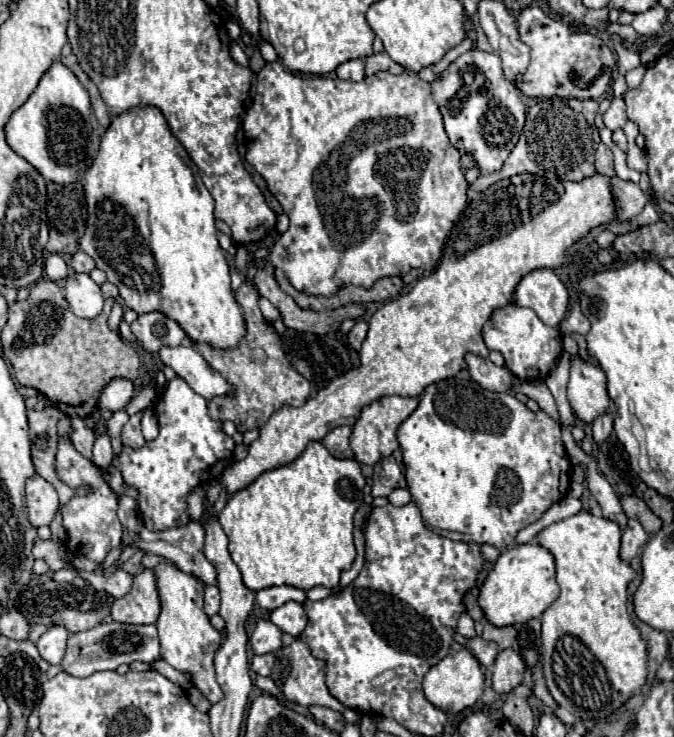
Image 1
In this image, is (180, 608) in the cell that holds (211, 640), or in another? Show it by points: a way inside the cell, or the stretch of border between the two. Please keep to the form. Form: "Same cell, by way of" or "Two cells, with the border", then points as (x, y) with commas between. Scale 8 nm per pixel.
Same cell, by way of (209, 634)

